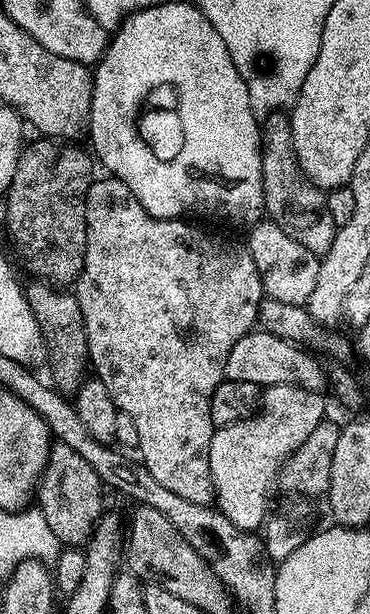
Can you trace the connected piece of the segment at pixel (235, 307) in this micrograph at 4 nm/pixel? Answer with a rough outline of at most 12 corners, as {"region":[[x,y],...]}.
{"region":[[85,199],[75,295],[155,482],[215,500],[211,398],[258,323],[244,243]]}

